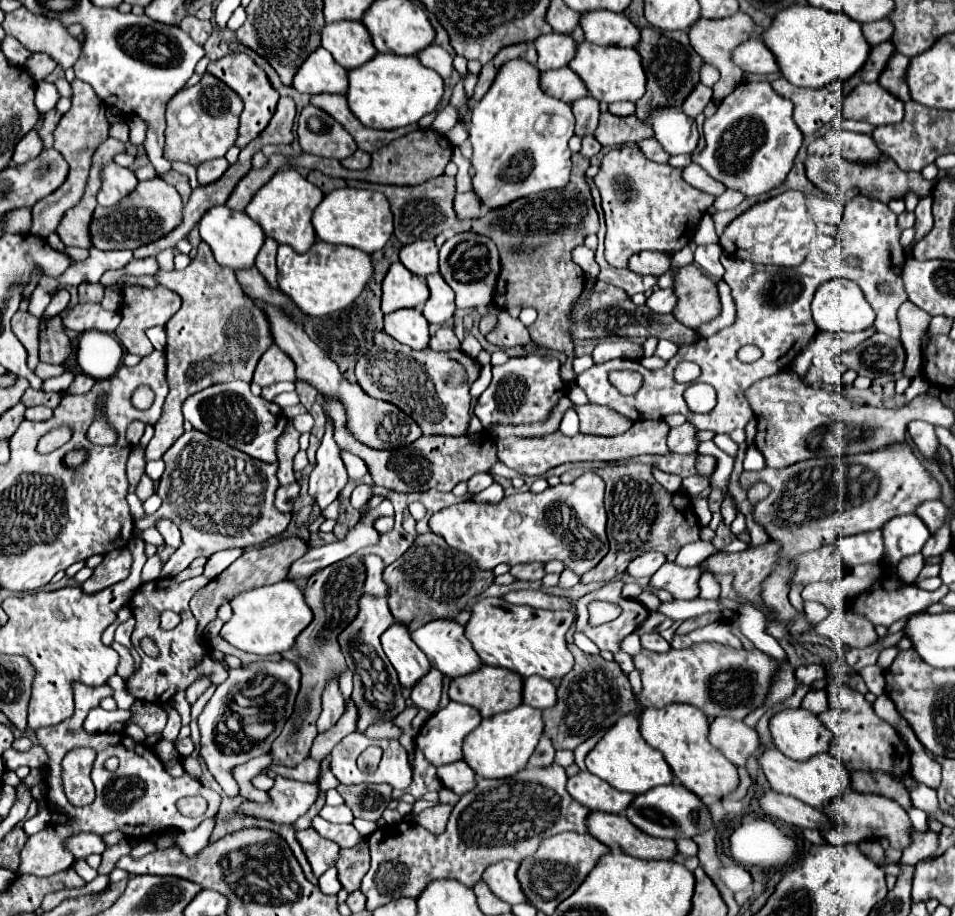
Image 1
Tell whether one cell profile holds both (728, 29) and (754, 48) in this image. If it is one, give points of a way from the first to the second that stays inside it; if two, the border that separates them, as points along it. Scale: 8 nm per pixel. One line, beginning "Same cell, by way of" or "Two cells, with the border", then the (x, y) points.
Two cells, with the border (744, 72), (738, 65), (735, 65), (735, 62), (732, 60), (732, 54), (741, 43), (751, 39)

